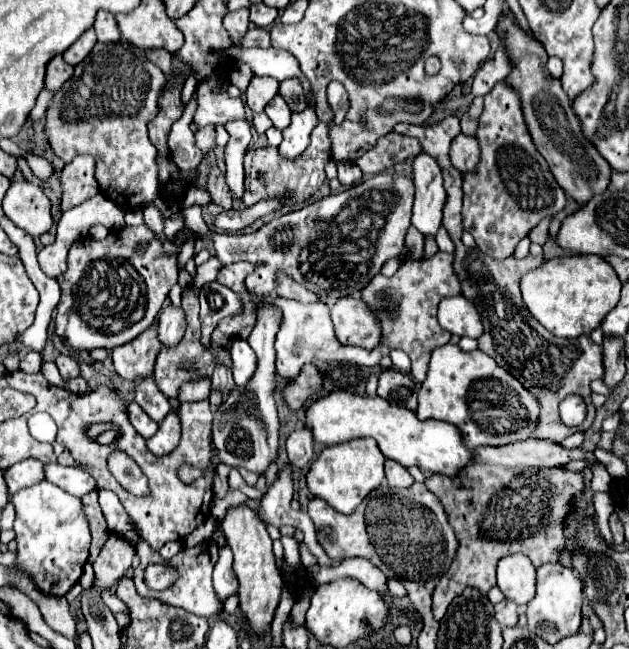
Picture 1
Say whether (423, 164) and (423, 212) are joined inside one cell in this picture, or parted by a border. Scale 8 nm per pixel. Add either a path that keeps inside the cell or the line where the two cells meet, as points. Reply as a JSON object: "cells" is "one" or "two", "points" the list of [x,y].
{"cells":"one","points":[[422,188]]}

